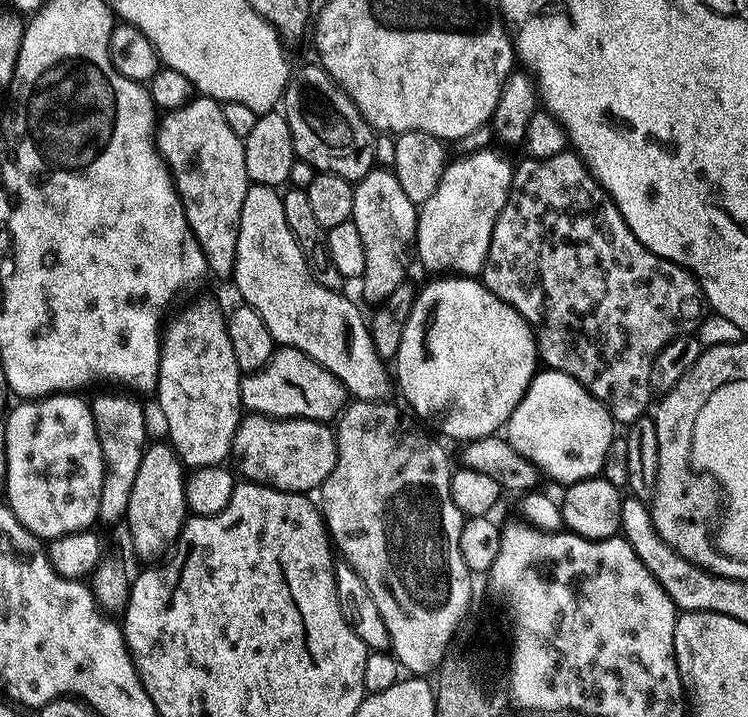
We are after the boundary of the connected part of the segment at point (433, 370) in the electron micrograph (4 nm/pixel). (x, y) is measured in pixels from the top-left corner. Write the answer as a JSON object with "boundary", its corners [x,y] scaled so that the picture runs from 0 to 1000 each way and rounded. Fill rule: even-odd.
{"boundary":[[[583,388],[579,396],[560,403],[556,420],[551,423],[548,444],[537,460],[537,483],[532,483],[532,494],[527,498],[529,519],[527,513],[527,530],[535,534],[535,547],[540,558],[567,586],[574,586],[586,601],[587,607],[606,608],[614,616],[627,614],[644,614],[648,609],[667,604],[679,590],[684,573],[695,565],[695,556],[706,547],[711,536],[711,527],[719,517],[719,492],[717,488],[717,469],[711,464],[711,453],[702,449],[698,438],[687,432],[674,418],[667,418],[655,403],[647,400],[646,395],[636,388]]]}

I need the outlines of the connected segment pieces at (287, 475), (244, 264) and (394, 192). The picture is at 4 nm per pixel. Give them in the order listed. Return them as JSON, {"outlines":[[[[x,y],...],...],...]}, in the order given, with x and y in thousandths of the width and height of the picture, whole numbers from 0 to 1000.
{"outlines":[[[[332,577],[316,597],[309,635],[313,642],[316,636],[314,657],[328,671],[369,681],[373,686],[412,689],[416,688],[416,681],[417,685],[426,682],[441,656],[447,656],[449,611],[445,598],[426,586],[360,583]]],[[[337,257],[329,265],[329,282],[324,282],[321,319],[318,321],[318,349],[313,397],[330,428],[337,430],[356,449],[360,466],[370,481],[404,488],[417,502],[425,503],[439,519],[444,519],[460,537],[464,551],[477,558],[512,559],[521,536],[521,519],[515,503],[500,488],[500,477],[489,441],[471,418],[464,418],[455,407],[436,404],[425,399],[404,360],[404,349],[382,315],[382,298],[377,294],[377,272],[368,261],[356,257]]],[[[499,234],[475,255],[472,268],[471,308],[491,350],[489,371],[481,386],[484,413],[489,418],[512,421],[541,392],[543,349],[557,331],[561,298],[555,280],[547,276],[529,243],[519,234]]]]}

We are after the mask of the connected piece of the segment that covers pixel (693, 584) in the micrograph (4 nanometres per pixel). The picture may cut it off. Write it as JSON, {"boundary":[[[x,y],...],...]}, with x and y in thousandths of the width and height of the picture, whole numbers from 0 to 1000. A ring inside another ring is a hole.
{"boundary":[[[836,696],[829,704],[829,734],[836,753],[842,756],[848,773],[874,801],[874,806],[890,823],[894,834],[902,840],[905,849],[914,854],[953,854],[971,856],[979,854],[979,810],[975,803],[956,803],[943,792],[925,787],[912,778],[877,742],[872,732],[872,715],[868,704],[856,697]]]}

